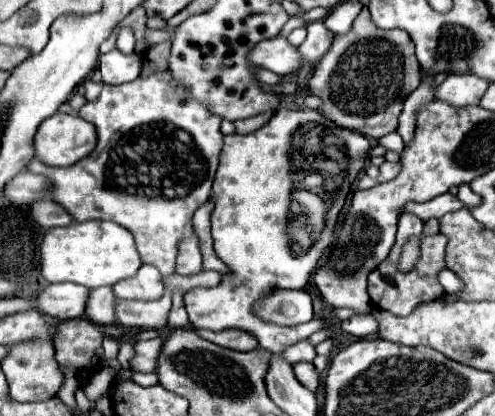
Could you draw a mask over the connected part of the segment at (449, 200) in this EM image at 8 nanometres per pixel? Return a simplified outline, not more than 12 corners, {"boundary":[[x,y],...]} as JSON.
{"boundary":[[450,193],[438,195],[428,203],[408,203],[404,212],[422,221],[462,209]]}

